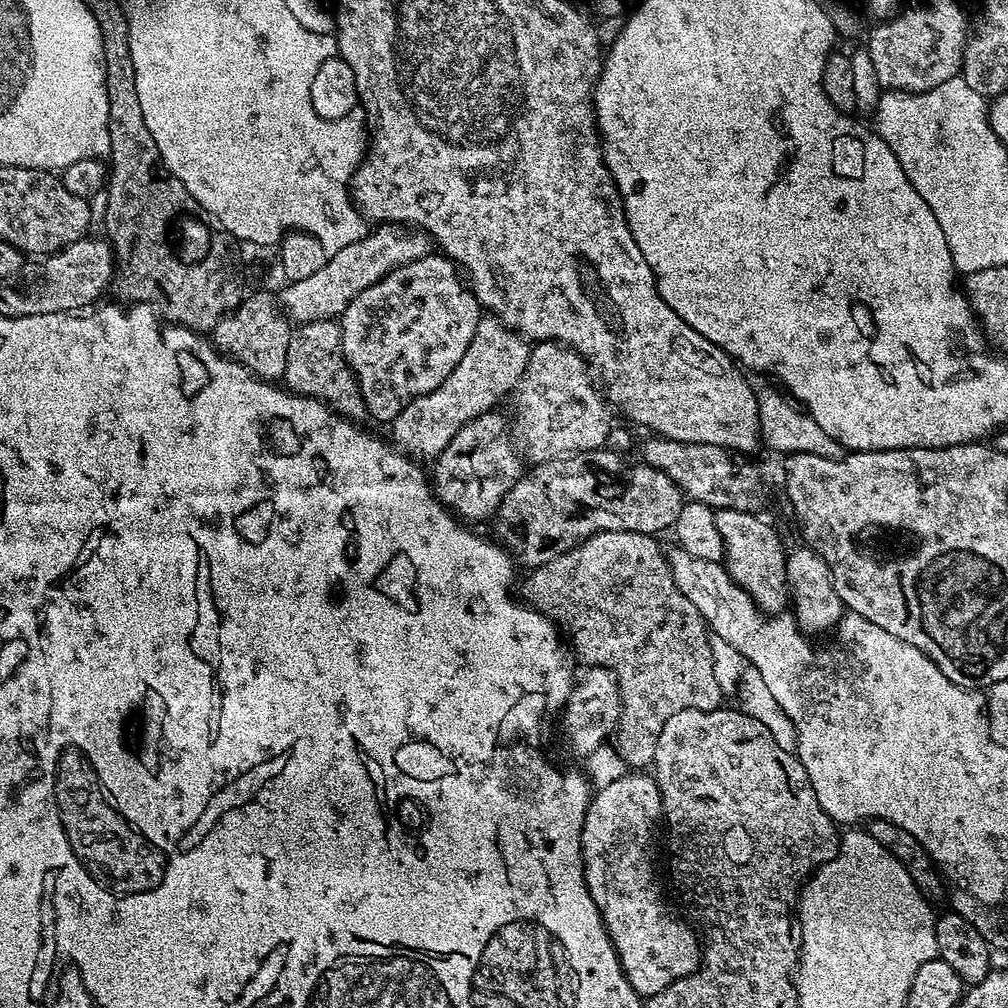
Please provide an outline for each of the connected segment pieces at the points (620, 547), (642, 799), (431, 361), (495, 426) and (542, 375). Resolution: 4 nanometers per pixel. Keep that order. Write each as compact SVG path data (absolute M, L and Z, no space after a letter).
M610 530L609 532L599 532L590 538L586 538L578 547L571 552L565 553L556 560L546 562L540 568L531 569L527 573L528 577L524 580L524 585L519 585L518 592L522 597L523 603L528 607L543 612L549 620L558 625L559 631L565 637L572 639L571 651L581 656L585 665L593 668L611 668L616 675L616 681L620 687L620 720L616 723L614 733L614 747L617 754L624 759L625 765L634 770L644 770L652 764L654 750L658 746L658 734L662 734L662 726L666 726L666 718L671 718L673 714L678 714L678 710L693 708L694 710L714 710L721 707L722 693L718 686L718 678L714 678L714 654L710 650L710 635L708 625L705 624L702 614L694 607L694 602L678 590L678 586L672 577L672 571L668 565L668 558L665 549L660 549L660 544L655 535L647 532L627 532L626 530Z
M625 774L618 782L595 789L588 801L580 845L590 898L594 898L594 906L604 919L630 986L640 997L647 998L700 967L702 944L693 925L672 913L652 873L652 852L648 847L662 813L655 779L644 775L648 774Z
M433 254L422 258L418 262L398 266L398 270L394 270L390 274L383 276L378 282L374 282L374 286L362 290L362 294L358 294L358 298L354 298L350 302L350 306L346 306L346 310L340 313L338 323L342 334L344 357L352 367L352 372L356 375L358 390L362 390L364 405L368 407L368 416L371 419L391 422L398 414L402 414L402 410L406 405L414 402L414 398L418 398L422 394L430 394L430 390L442 386L442 382L446 382L450 370L454 370L454 366L458 366L458 362L462 362L462 354L466 354L466 346L470 346L470 338L474 338L474 330L478 330L478 322L481 319L482 309L480 303L476 301L476 295L472 293L471 287L462 279L461 269L453 260L449 260L443 254Z
M491 410L466 422L462 430L450 438L446 450L435 457L432 472L430 468L430 483L436 497L446 506L451 506L455 515L464 522L495 517L502 498L506 498L510 486L518 482L526 468L521 453L510 439L509 421L507 424L498 413Z
M540 342L529 351L515 396L514 440L529 465L579 452L595 452L607 445L604 443L612 432L613 409L594 383L584 357L563 344Z

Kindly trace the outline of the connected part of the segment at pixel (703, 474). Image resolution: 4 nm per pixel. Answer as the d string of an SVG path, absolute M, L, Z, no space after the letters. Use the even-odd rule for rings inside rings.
M655 434L649 435L647 438L649 440L644 440L640 444L639 459L645 464L654 466L654 470L662 470L662 474L666 474L666 478L670 478L670 482L678 485L688 500L697 500L713 510L733 508L734 510L757 514L765 511L763 508L768 504L768 488L764 485L764 476L760 473L759 466L751 464L748 458L737 459L728 449L710 446L709 444L687 444Z

